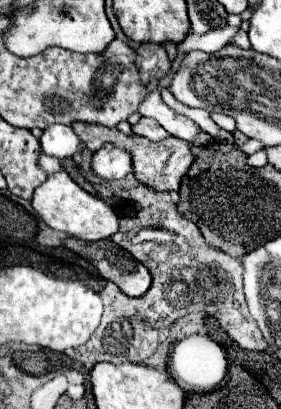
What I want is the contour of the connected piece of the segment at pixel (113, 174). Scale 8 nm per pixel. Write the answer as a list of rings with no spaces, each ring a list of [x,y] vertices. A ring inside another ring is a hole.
[[[107,144],[93,154],[91,168],[103,180],[121,180],[133,170],[129,152],[115,148],[113,144]]]

